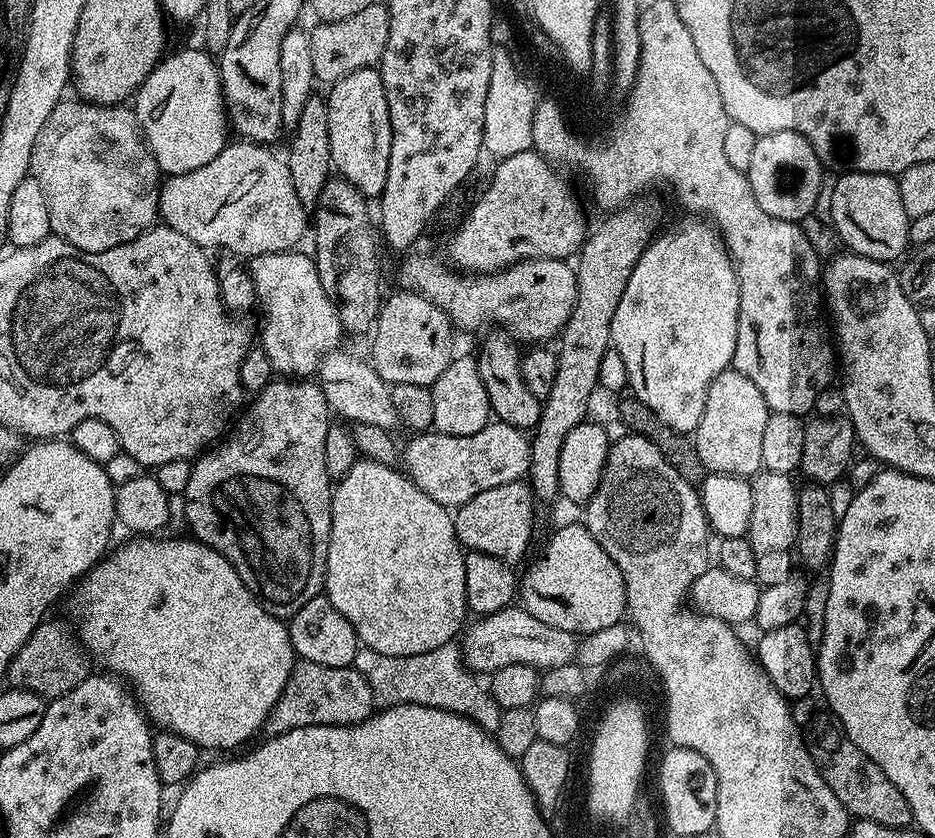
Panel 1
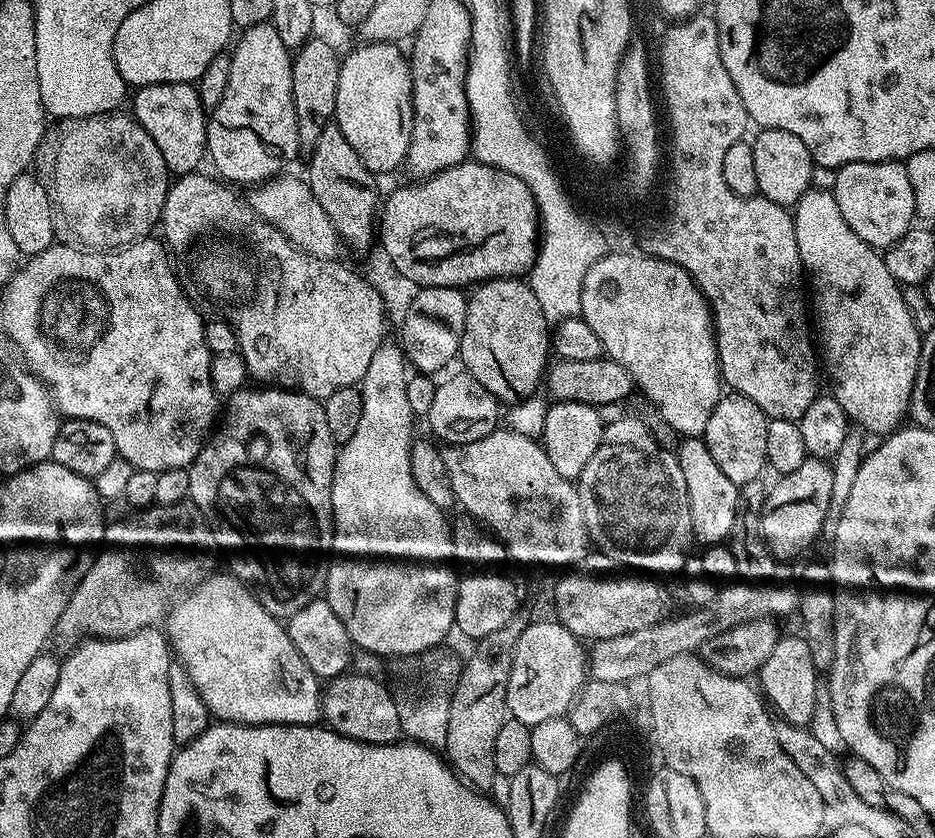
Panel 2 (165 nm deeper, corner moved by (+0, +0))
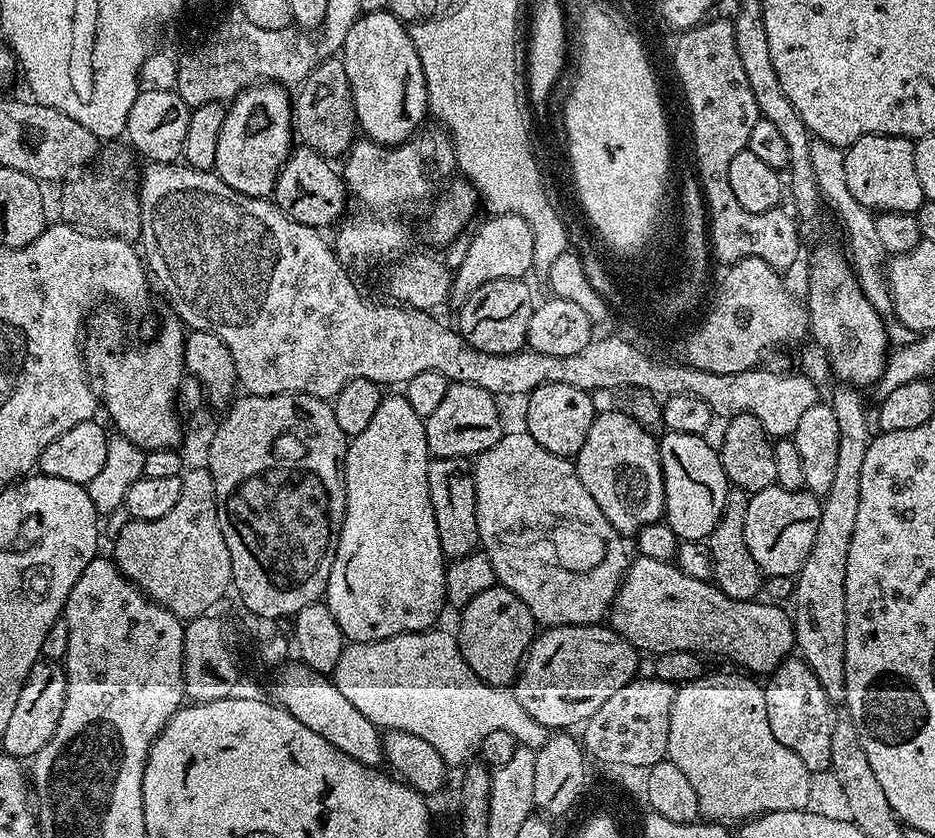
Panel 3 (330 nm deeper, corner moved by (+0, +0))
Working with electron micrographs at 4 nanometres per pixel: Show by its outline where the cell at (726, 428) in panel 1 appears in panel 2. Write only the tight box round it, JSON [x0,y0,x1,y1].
[702,395,769,486]

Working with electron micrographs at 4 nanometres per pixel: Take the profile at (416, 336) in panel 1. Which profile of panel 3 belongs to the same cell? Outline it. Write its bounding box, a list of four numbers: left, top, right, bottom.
[452,212,534,306]

